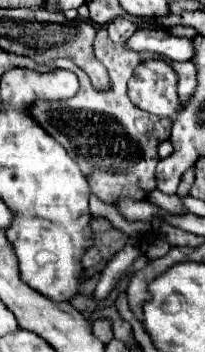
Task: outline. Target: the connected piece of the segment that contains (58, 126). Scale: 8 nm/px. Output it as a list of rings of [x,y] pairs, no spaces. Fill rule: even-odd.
[[[104,27],[98,29],[96,41],[94,41],[94,53],[104,63],[104,67],[110,73],[112,89],[106,93],[98,93],[92,85],[86,73],[78,69],[70,59],[56,59],[46,63],[46,71],[56,69],[68,69],[76,73],[80,81],[80,89],[74,97],[64,101],[40,101],[32,103],[28,109],[32,119],[48,133],[52,135],[66,153],[78,163],[82,173],[86,175],[92,193],[112,205],[122,197],[132,197],[134,201],[148,197],[156,189],[156,177],[154,169],[160,161],[158,157],[158,145],[162,141],[170,139],[170,117],[156,117],[146,115],[138,107],[132,105],[126,93],[126,83],[134,73],[134,67],[142,61],[154,57],[152,53],[138,53],[128,49],[124,43],[110,41]]]

